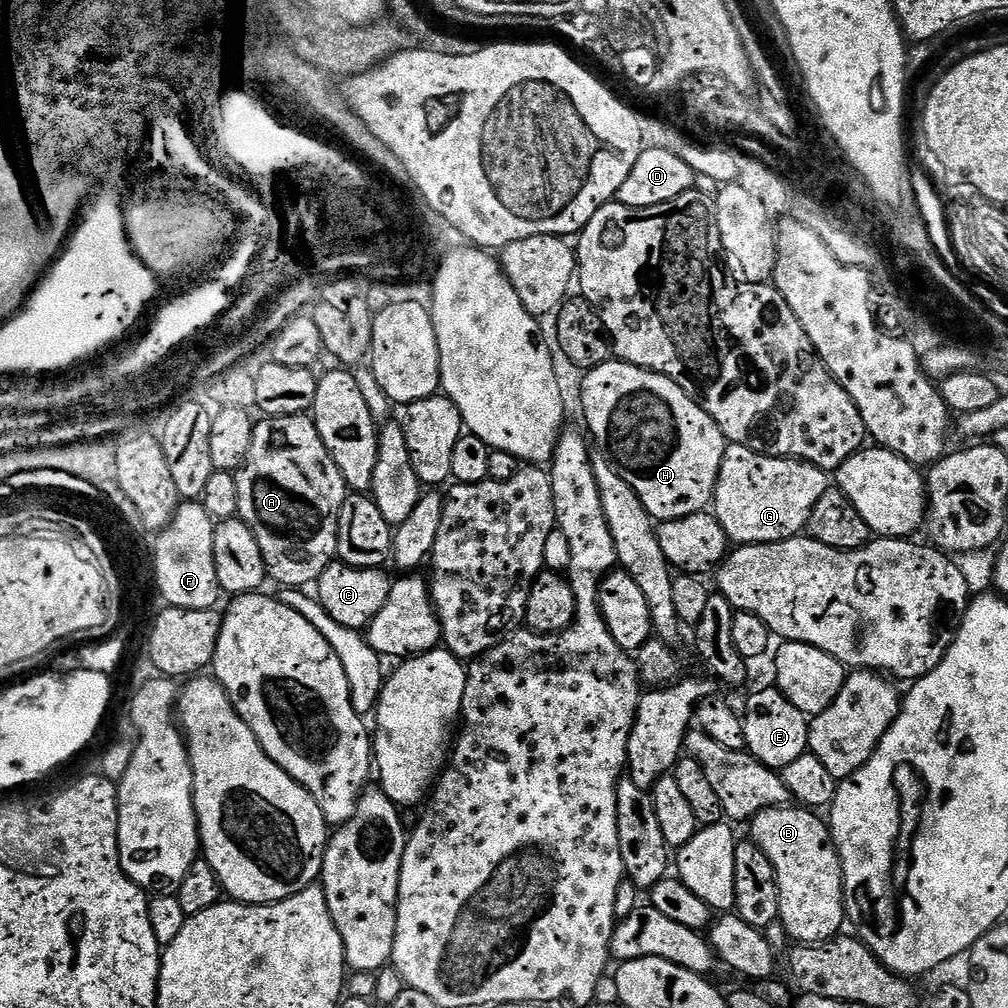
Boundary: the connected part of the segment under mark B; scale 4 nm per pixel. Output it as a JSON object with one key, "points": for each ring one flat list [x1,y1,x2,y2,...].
{"points":[[785,806,767,808,753,816,750,821,752,833,750,839,770,858,778,882,780,895,780,921,788,931,789,937,801,945,823,944,825,940,841,935,843,924,846,924,844,910,844,875,840,865,840,855,827,823,819,820,815,811,803,806]]}

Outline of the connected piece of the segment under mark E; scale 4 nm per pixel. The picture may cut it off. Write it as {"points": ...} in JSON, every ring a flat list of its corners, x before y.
{"points":[[769,686,761,692,754,693,749,698,748,705,742,708,742,719,747,751,751,752,755,760,762,762,768,768,779,770,790,766,794,758,809,751,809,717,797,710,775,686]]}

